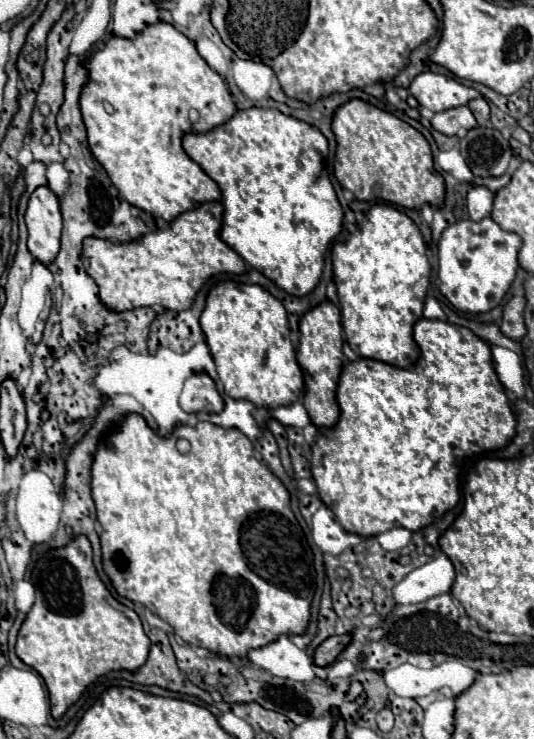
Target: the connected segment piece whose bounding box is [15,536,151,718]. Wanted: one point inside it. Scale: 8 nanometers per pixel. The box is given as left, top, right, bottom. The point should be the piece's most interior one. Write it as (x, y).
(76, 631)

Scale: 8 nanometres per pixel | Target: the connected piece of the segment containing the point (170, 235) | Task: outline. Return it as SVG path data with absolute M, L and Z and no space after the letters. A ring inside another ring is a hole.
M205 202L199 208L187 210L181 216L177 216L173 222L169 222L167 228L159 228L155 232L149 232L133 242L111 242L101 240L95 236L89 236L83 240L83 260L87 260L87 274L97 282L101 304L109 312L127 312L141 306L161 306L165 310L185 310L193 304L195 294L201 290L205 280L213 274L231 272L241 274L245 272L243 258L229 248L221 238L221 214L223 206L221 202Z

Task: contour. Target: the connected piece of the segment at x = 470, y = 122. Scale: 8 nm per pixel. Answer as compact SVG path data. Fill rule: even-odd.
M457 106L457 108L449 108L449 110L443 110L443 112L437 112L431 118L431 124L441 134L457 134L461 128L465 128L465 130L475 128L477 120L475 120L473 112L467 106Z

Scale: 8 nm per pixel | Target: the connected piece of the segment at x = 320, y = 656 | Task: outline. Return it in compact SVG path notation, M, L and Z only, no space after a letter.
M349 634L327 638L321 646L317 646L317 650L313 654L313 662L317 666L329 666L331 662L335 662L335 658L341 654L341 650L349 644L349 640L351 640Z

